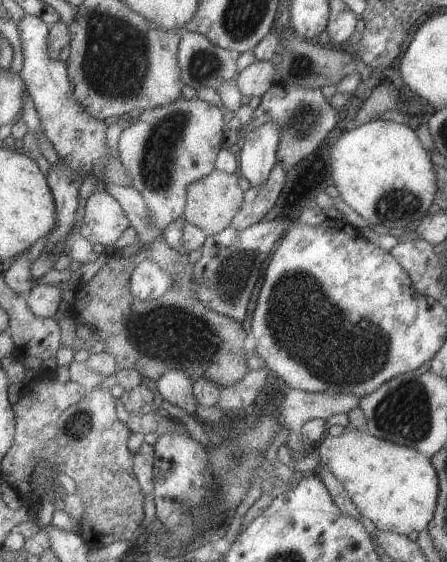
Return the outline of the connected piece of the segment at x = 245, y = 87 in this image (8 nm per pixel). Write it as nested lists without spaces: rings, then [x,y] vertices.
[[[256,60],[247,65],[234,80],[241,96],[261,97],[275,83],[273,80],[275,74],[276,71],[270,61]]]

